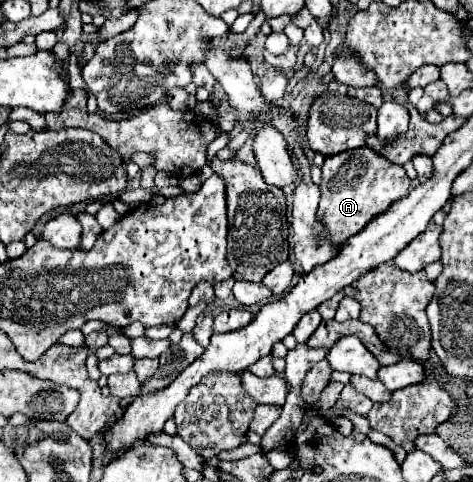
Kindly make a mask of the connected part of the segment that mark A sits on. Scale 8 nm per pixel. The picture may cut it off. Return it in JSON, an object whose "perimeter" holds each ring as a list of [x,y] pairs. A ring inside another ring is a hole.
{"perimeter":[[[360,147],[326,157],[322,165],[320,191],[322,197],[316,217],[326,231],[326,239],[334,245],[340,245],[352,237],[352,233],[358,233],[372,217],[376,217],[376,213],[388,209],[392,201],[406,197],[410,191],[410,179],[402,165],[388,161],[370,147]]]}

